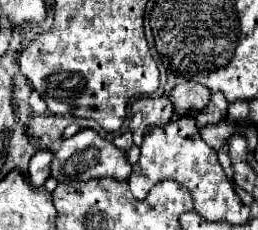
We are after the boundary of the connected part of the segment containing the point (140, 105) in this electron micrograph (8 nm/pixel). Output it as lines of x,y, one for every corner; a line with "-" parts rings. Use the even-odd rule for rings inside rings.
168,96
138,98
132,104
130,130
134,134
134,144
142,144
142,134
148,126
164,126
172,118
172,100

